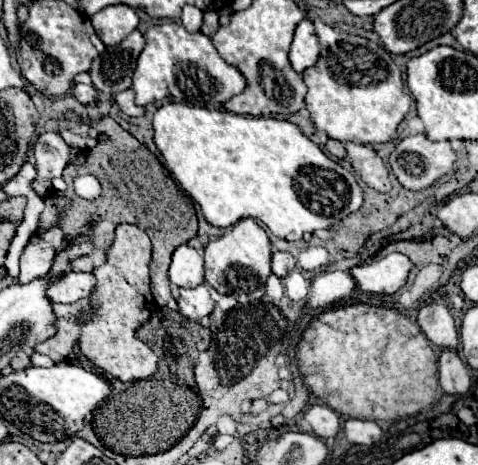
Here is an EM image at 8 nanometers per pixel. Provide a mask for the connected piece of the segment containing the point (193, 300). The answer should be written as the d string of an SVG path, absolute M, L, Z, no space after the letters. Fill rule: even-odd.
M199 284L197 288L191 288L191 290L185 290L185 288L179 290L177 310L187 320L199 320L203 316L209 316L213 306L215 306L215 302L211 300L211 296L203 284Z

